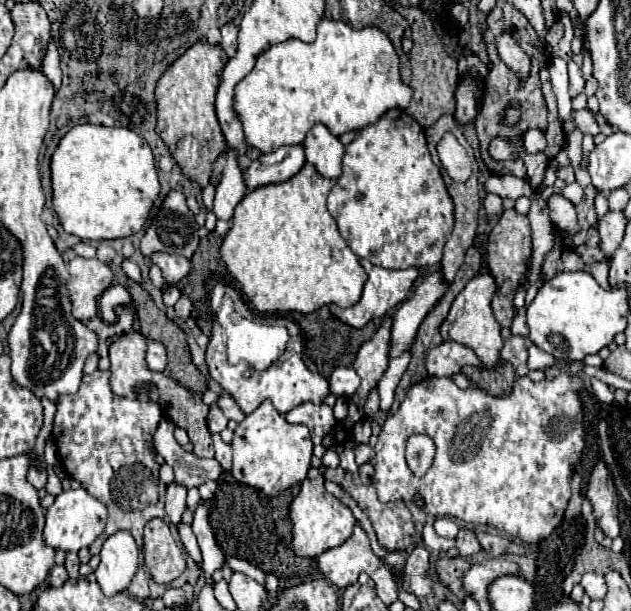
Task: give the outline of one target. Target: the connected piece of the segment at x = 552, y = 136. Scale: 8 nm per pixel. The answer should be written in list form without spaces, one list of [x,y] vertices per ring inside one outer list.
[[[546,66],[540,70],[540,80],[542,80],[544,98],[546,98],[546,104],[548,104],[548,128],[546,128],[546,142],[548,142],[548,146],[546,146],[544,154],[552,158],[564,148],[566,134],[564,134],[562,124],[560,124],[558,114],[556,114],[556,98],[554,98],[554,92],[552,92],[552,86],[550,86],[550,74],[548,74]]]

